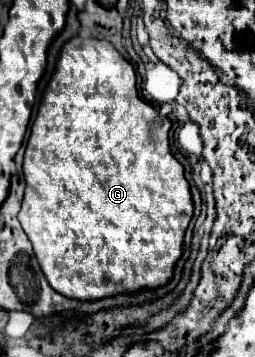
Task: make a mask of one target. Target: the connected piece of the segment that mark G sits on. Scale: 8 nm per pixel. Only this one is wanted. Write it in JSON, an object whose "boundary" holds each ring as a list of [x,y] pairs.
{"boundary":[[[74,36],[70,42],[64,44],[60,52],[60,60],[56,64],[56,72],[44,92],[42,104],[38,108],[36,120],[30,130],[26,156],[24,156],[24,178],[26,178],[26,192],[22,200],[22,210],[18,214],[18,220],[28,236],[28,240],[34,246],[34,254],[38,258],[38,264],[42,272],[48,278],[48,284],[60,292],[66,298],[74,300],[100,300],[116,294],[132,294],[138,290],[156,290],[160,286],[166,286],[174,276],[174,266],[178,258],[182,256],[182,242],[184,232],[194,216],[194,204],[190,194],[190,184],[184,178],[184,166],[172,156],[170,152],[170,134],[172,122],[170,118],[160,118],[160,114],[138,96],[136,90],[136,72],[128,60],[124,60],[118,50],[104,40],[96,38],[80,38]]]}

